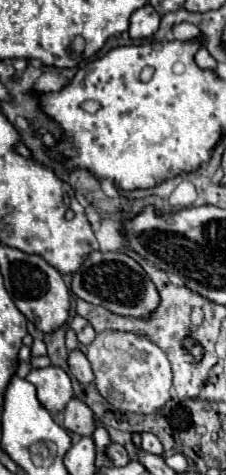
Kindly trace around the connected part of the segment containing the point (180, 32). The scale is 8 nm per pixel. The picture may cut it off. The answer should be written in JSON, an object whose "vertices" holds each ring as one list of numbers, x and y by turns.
{"vertices":[[179,23,179,25,173,27,173,37,177,41,199,41,201,31,191,23]]}

